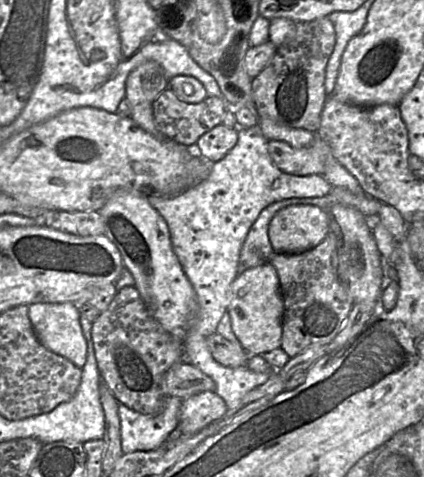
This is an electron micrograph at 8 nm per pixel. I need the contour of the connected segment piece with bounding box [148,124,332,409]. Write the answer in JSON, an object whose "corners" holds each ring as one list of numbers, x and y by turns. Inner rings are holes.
{"corners":[[258,124,237,129,237,143,222,159,211,163,211,171,206,179,175,196,158,194,148,196,149,203,167,223,173,250,198,300,196,315,189,323,184,338,184,361,213,380,215,393,224,400,228,409,236,407,247,392,265,383,272,374,256,373,247,366,225,367,213,358,206,343,206,338,216,332,222,315,227,311,229,287,238,275,239,255,245,237,259,213,271,203,289,198,320,198,330,194,332,189,331,184,323,175,292,175,279,170,268,153,268,141]]}

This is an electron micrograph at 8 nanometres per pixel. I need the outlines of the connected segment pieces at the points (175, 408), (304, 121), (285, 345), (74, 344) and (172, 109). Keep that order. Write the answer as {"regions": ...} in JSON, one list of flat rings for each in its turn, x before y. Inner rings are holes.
{"regions":[[[166,397,164,409,157,415,141,414,119,403,123,453,155,450,166,442,178,426,183,400,178,397]],[[328,17,298,24,295,36,277,47,265,68,252,78,253,104,258,117,269,118,287,127,317,132,323,106,329,96,324,83,335,42,335,29]],[[330,230,314,248,297,254,274,253,269,263,277,271,283,299,280,348,293,358,313,344,329,344,340,331,353,301,338,281,332,266,336,236]],[[34,303,28,306,28,315,41,344,48,350,61,355,77,367,83,368,87,360,88,346,82,331,81,312,77,304,62,303]],[[167,87,153,101,152,109,156,128,164,138,184,146,194,146,200,136,222,123,227,103,222,97,216,96,207,96,203,101,195,104,185,103]]]}

